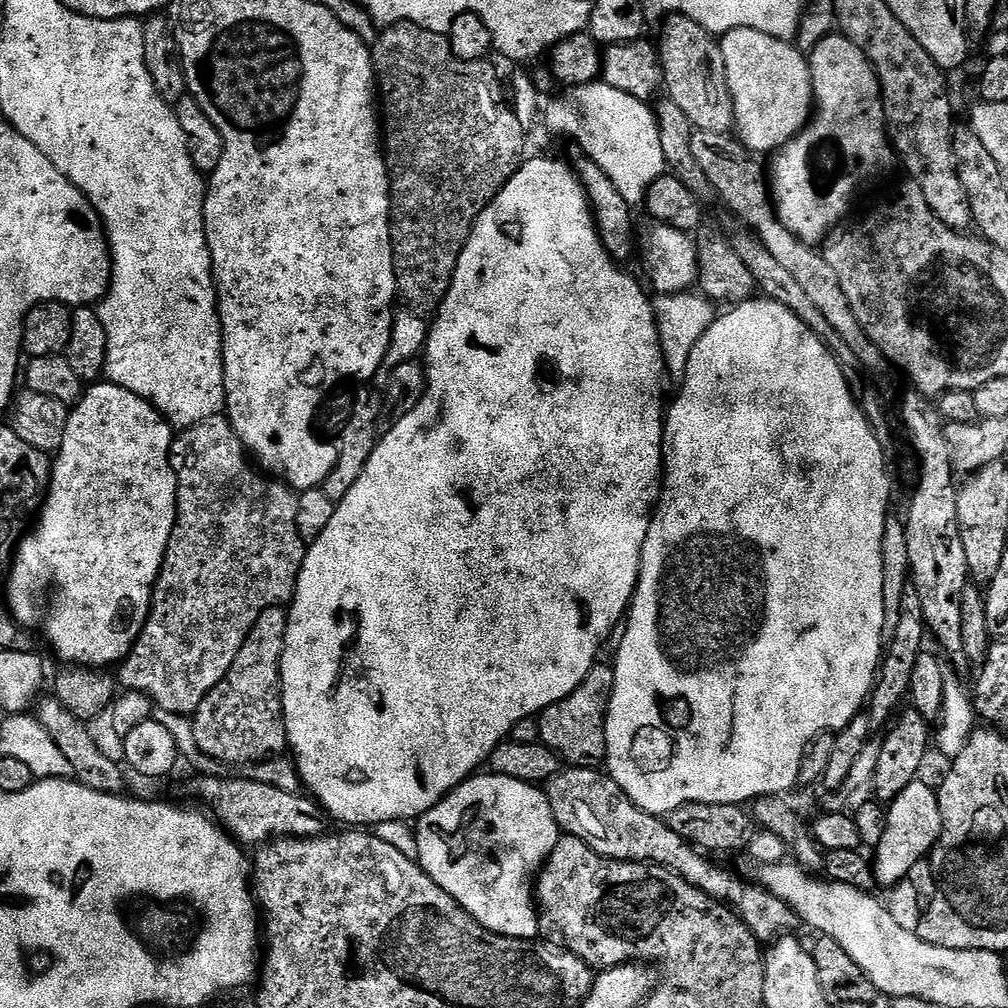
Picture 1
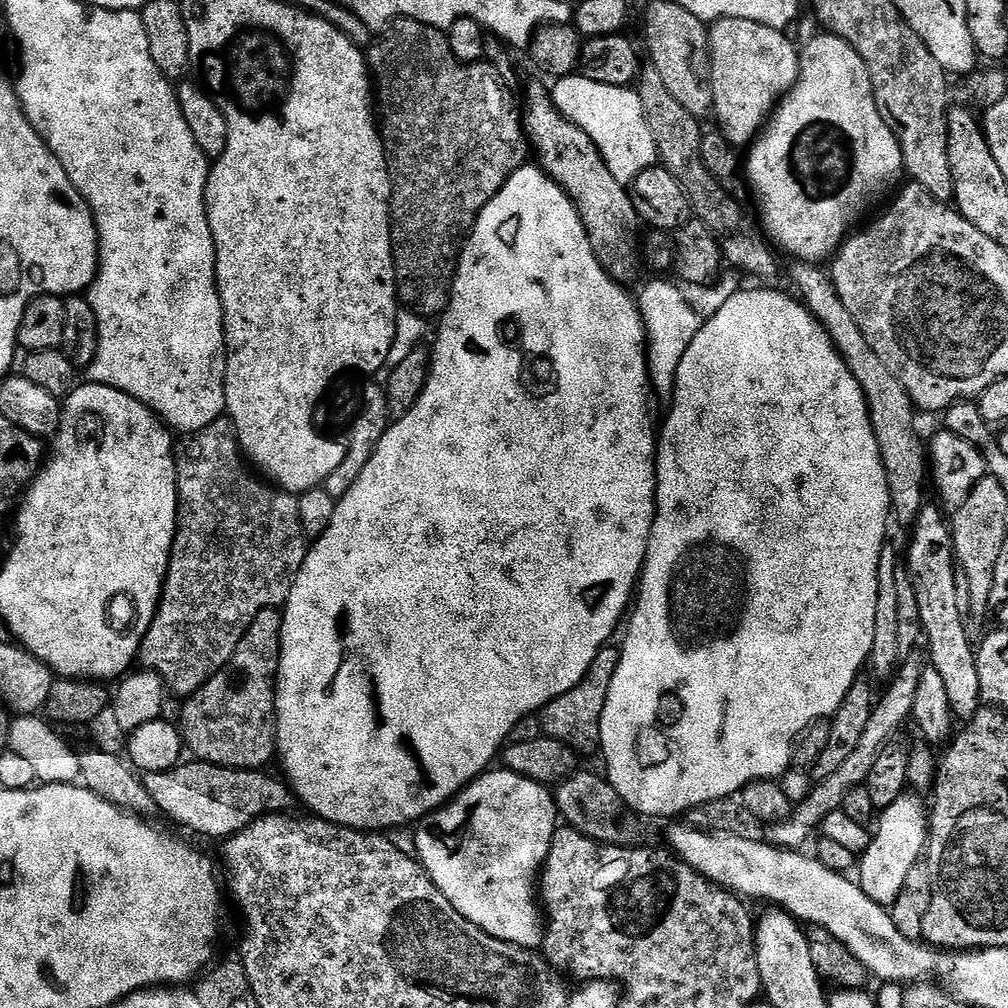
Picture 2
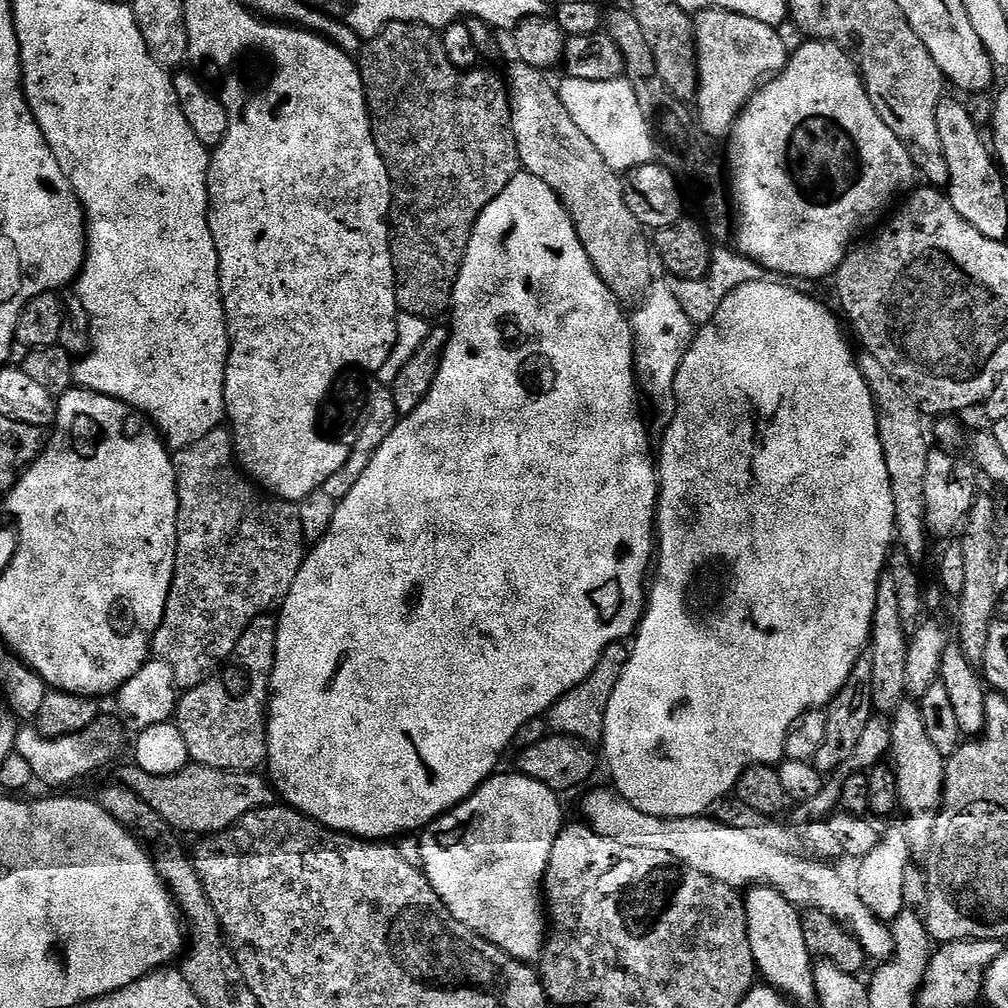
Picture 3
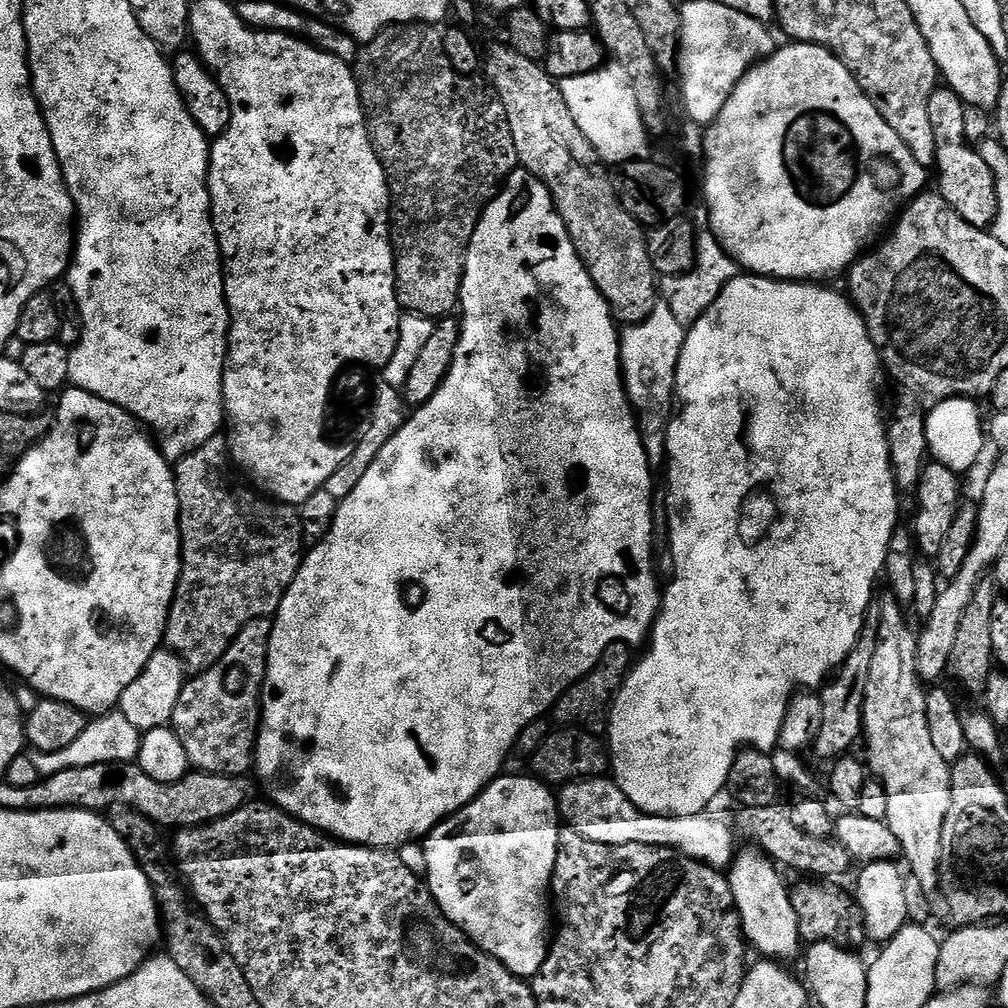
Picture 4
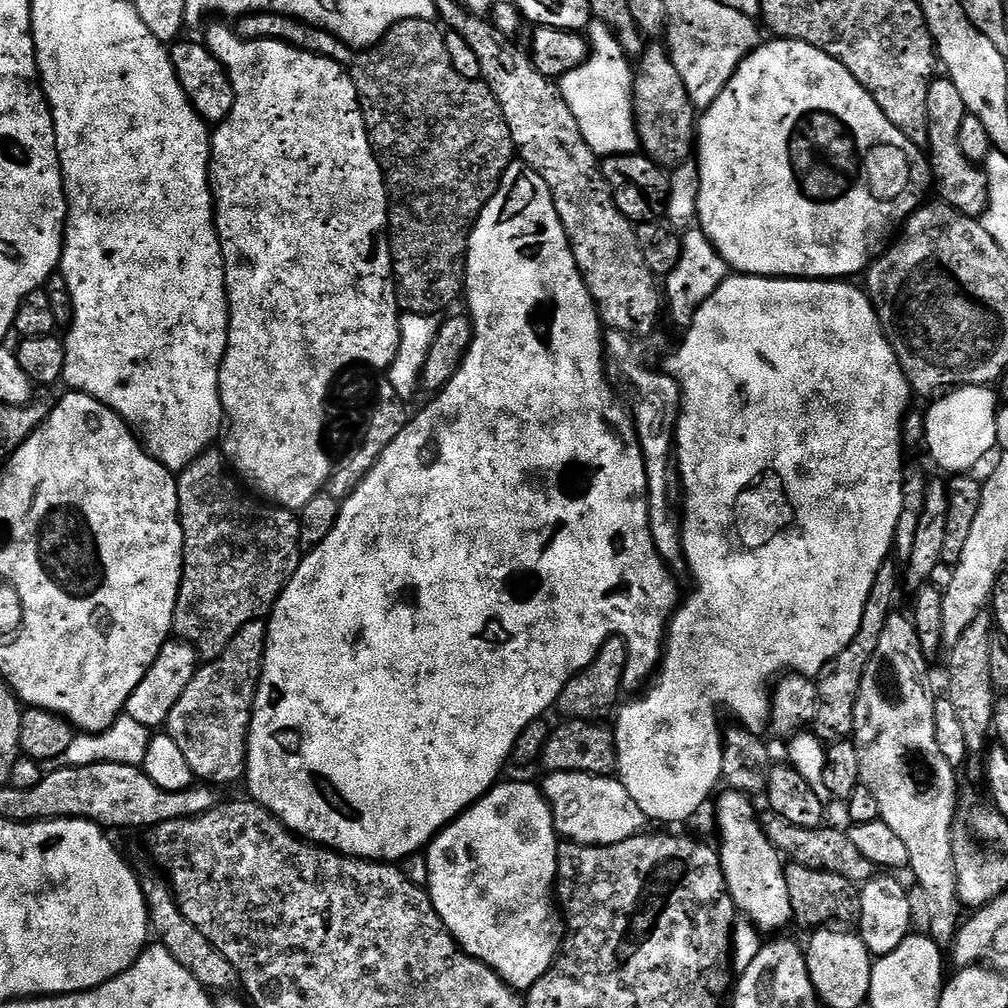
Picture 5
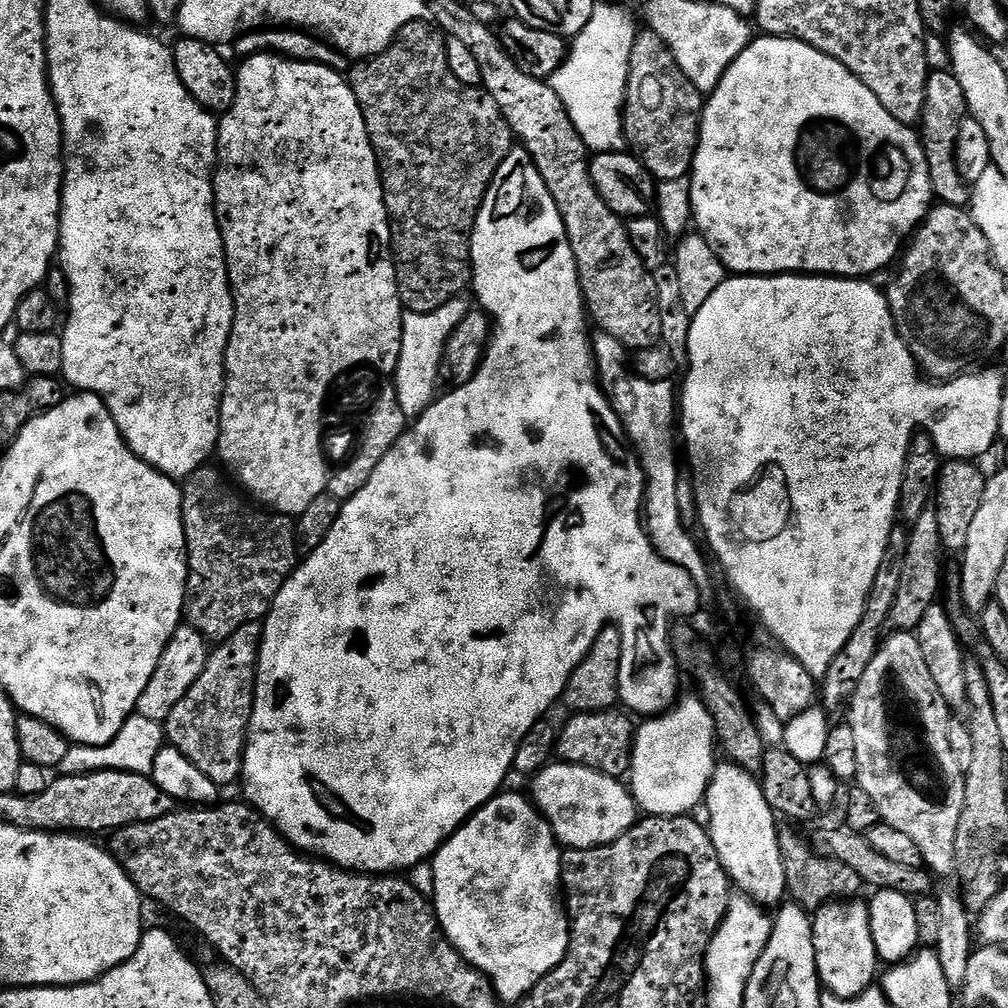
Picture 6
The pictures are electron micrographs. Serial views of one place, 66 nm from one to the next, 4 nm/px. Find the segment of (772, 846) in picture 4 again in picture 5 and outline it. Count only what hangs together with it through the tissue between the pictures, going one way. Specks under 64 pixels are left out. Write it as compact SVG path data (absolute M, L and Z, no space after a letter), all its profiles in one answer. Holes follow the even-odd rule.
M773 814L765 815L762 823L764 832L770 838L772 845L793 864L801 864L815 872L838 874L857 886L867 884L872 877L877 875L877 868L867 858L862 858L862 854L858 854L854 842L850 842L847 831L839 832L836 828L828 828L829 826L803 828L788 824L786 818Z

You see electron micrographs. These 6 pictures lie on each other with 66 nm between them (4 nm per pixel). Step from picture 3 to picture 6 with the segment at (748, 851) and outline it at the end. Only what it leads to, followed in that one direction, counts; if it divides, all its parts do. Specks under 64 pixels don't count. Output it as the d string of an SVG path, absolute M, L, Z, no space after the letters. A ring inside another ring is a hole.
M549 762L541 772L531 777L530 799L536 805L536 809L544 816L544 819L548 821L552 833L565 849L597 848L603 844L614 842L626 830L633 828L638 819L636 799L632 797L631 791L625 785L623 788L620 783L621 781L617 777L595 772L586 766Z

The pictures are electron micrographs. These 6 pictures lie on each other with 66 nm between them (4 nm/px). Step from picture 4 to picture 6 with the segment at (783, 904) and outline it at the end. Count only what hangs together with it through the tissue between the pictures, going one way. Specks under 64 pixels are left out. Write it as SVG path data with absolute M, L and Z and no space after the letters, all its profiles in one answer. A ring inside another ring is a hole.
M731 762L717 763L712 769L712 781L704 796L703 811L708 811L706 827L718 850L718 858L729 881L741 893L761 906L779 905L785 899L788 883L782 870L782 850L778 816L767 804L761 781L753 773Z

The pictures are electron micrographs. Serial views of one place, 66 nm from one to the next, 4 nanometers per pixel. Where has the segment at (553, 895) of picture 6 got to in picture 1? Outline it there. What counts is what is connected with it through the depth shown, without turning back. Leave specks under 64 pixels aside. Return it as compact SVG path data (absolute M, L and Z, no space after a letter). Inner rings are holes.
M473 774L467 780L462 781L458 787L449 792L438 802L438 806L434 806L425 816L421 816L416 828L416 852L418 863L424 869L424 873L430 877L438 886L442 886L442 890L446 890L446 894L450 894L450 898L454 898L460 903L460 907L473 916L477 922L486 930L490 930L499 936L509 936L510 938L518 938L519 940L534 940L540 936L540 914L538 905L534 899L534 885L538 879L538 873L548 860L548 856L554 850L554 846L560 841L562 829L560 823L554 818L554 812L550 810L550 802L548 801L547 791L543 787L535 784L527 784L526 782L518 782L518 778L506 778L505 776L497 776L495 774L487 774L488 776L480 776L481 774Z

